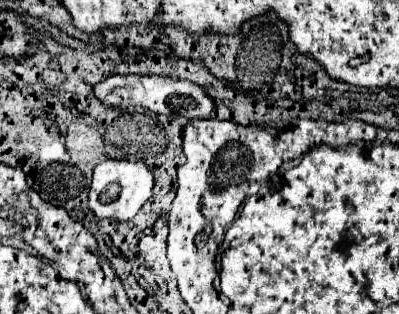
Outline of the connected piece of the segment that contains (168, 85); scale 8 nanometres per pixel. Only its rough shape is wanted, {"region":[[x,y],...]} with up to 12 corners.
{"region":[[113,74],[93,86],[107,108],[209,118],[215,102],[187,80]]}

